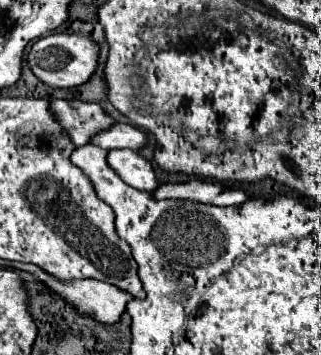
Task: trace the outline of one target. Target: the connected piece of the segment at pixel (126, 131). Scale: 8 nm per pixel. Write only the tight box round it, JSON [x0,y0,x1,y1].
[91,123,145,149]

